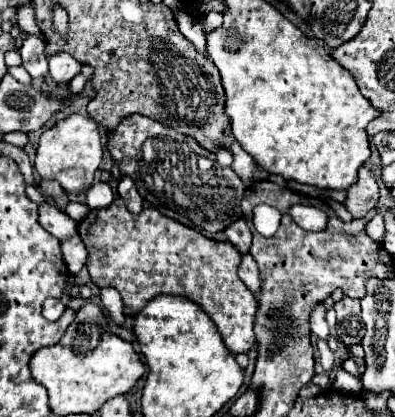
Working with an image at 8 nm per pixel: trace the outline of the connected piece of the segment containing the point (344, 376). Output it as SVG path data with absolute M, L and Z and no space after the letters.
M338 371L338 373L336 373L336 385L334 385L334 387L336 387L338 391L342 391L342 393L354 393L354 395L358 395L358 393L364 391L362 379L356 377L356 375L350 375L350 373L346 373L346 371Z

